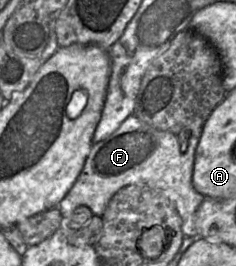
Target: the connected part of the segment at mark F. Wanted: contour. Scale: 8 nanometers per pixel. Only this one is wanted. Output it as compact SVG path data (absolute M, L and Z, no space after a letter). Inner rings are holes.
M134 114L130 115L110 136L92 145L82 171L57 207L63 221L69 221L73 211L81 205L89 207L95 216L102 218L110 200L119 190L129 185L140 185L165 195L173 203L182 220L184 237L198 237L195 215L205 197L193 187L192 175L195 152L203 126L204 123L192 123L179 133L173 133L156 129L142 122Z

